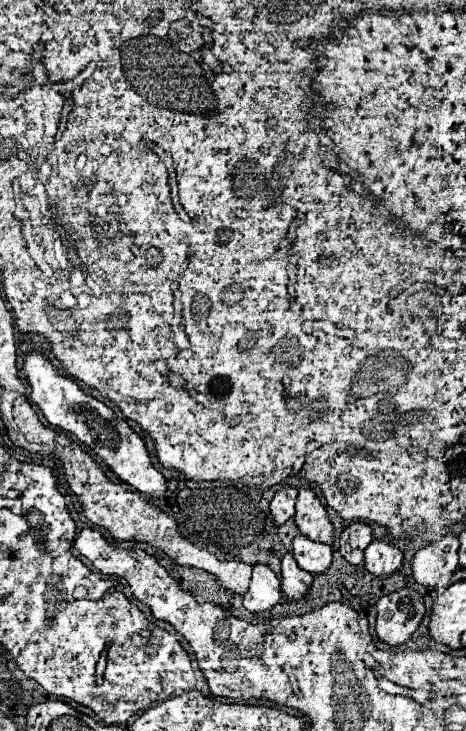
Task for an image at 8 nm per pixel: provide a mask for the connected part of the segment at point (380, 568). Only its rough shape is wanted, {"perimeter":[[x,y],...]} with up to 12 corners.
{"perimeter":[[372,540],[364,568],[378,578],[402,568],[402,552],[386,540]]}

